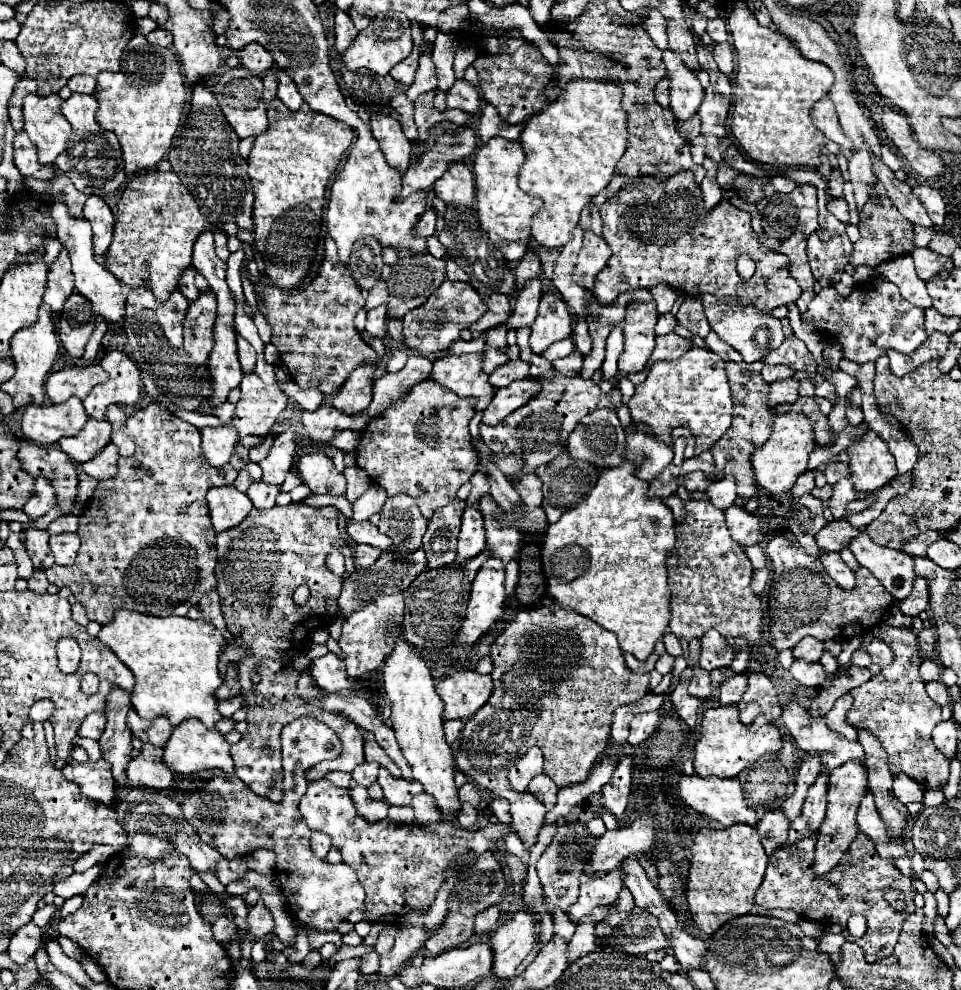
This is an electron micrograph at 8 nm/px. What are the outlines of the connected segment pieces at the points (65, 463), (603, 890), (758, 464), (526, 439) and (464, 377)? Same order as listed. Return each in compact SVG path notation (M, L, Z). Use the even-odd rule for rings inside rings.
M19 439L17 445L19 445L17 459L21 467L31 477L45 475L55 487L57 505L63 511L69 511L77 497L79 465L69 455L65 455L61 449L55 449L55 447L39 447L27 439Z
M619 865L605 875L599 875L599 877L593 877L593 879L583 879L579 899L567 911L569 919L579 923L579 919L583 915L591 913L595 907L615 905L615 901L619 897L619 891L625 887L625 883L623 883L625 877L627 877L627 873Z
M787 413L787 415L777 415L773 433L769 441L759 447L753 453L753 469L757 475L757 483L767 489L771 495L775 493L789 493L801 473L807 469L807 457L815 451L815 433L813 433L813 423L807 415L803 413Z
M553 371L553 377L537 377L541 391L539 395L531 397L523 407L513 411L505 421L501 421L495 427L483 425L479 429L481 439L491 447L493 453L505 453L505 455L521 455L523 457L523 467L519 475L527 475L535 471L537 467L549 463L557 455L561 455L567 449L567 437L571 431L577 427L579 419L583 419L589 411L595 411L599 407L609 407L613 411L619 409L621 405L621 391L611 389L611 393L601 393L599 385L593 379L583 379L581 375L577 377L567 377L559 371Z
M483 353L447 355L433 361L431 379L455 391L461 399L475 399L477 411L483 411L495 395L495 387L487 377L483 371Z

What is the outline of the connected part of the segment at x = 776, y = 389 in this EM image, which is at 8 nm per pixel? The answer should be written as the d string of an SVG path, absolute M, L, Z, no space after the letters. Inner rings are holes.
M789 377L789 379L781 379L777 383L771 383L769 389L769 407L781 405L781 403L795 403L799 399L799 381Z

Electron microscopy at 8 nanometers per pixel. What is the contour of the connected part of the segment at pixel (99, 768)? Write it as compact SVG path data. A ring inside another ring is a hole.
M103 759L95 763L77 763L71 760L62 770L69 781L77 783L81 787L81 793L87 799L111 805L115 799L115 781L111 777L111 767Z

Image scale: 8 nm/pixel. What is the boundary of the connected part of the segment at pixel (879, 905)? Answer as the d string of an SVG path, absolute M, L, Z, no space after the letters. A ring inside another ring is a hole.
M811 833L809 839L801 839L797 843L779 847L769 857L769 865L765 871L765 879L761 887L757 889L755 903L765 909L793 909L805 919L833 925L839 923L843 927L843 937L847 941L857 943L869 961L883 959L885 955L893 953L893 947L897 943L899 931L907 915L916 910L913 901L913 889L911 889L911 877L905 877L895 865L893 859L881 859L879 855L873 855L875 843L869 841L863 833L855 837L849 851L843 855L843 859L837 863L839 867L825 877L815 875L813 869L813 855L815 855L815 843L817 833ZM855 863L855 865L849 865ZM849 865L849 867L843 867ZM887 889L897 889L905 897L905 909L897 911L891 907L885 899ZM855 913L861 913L867 919L867 931L863 937L853 937L847 931L847 919Z

